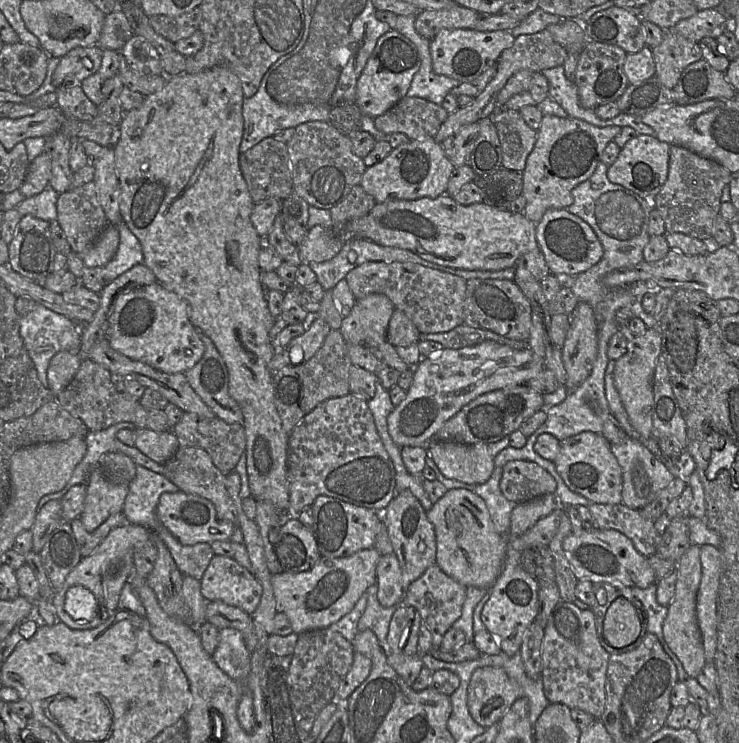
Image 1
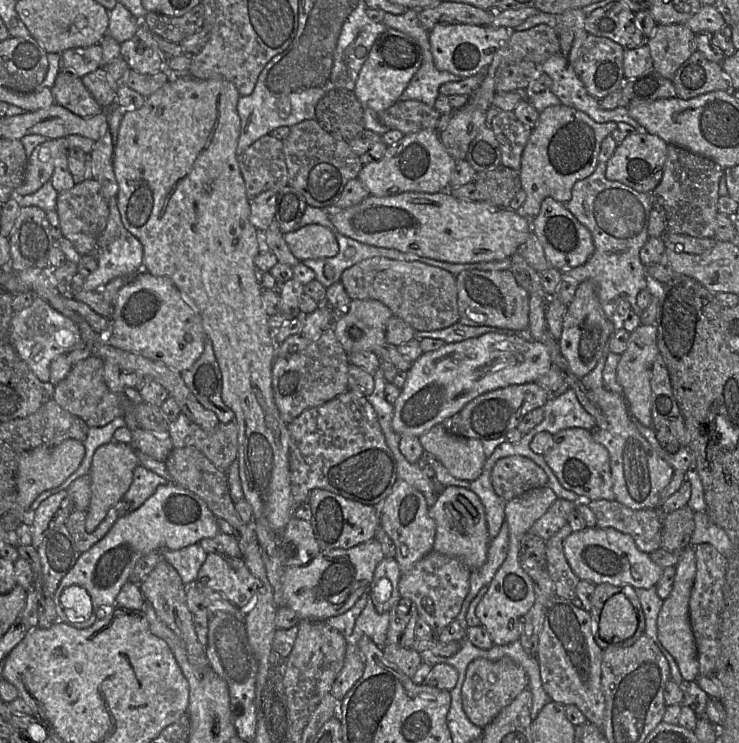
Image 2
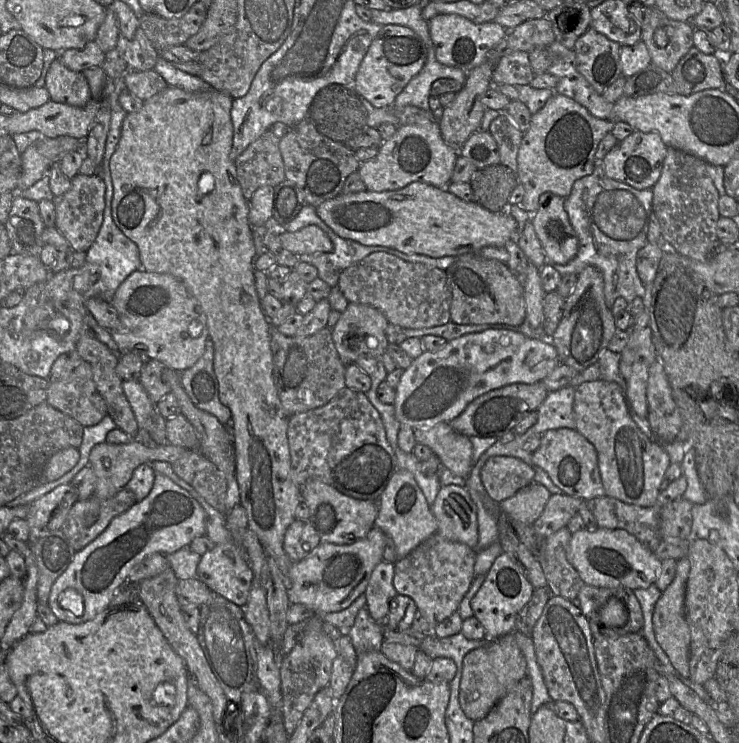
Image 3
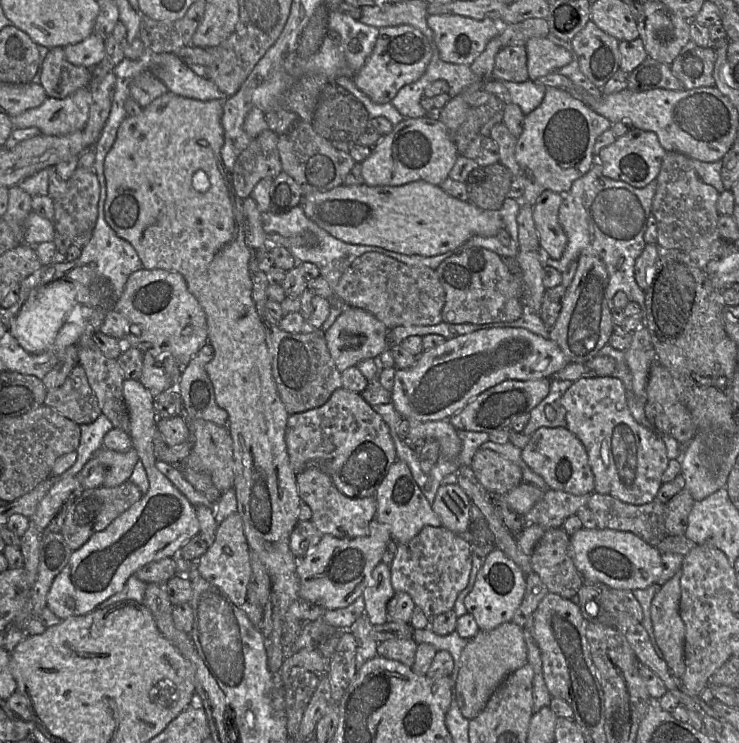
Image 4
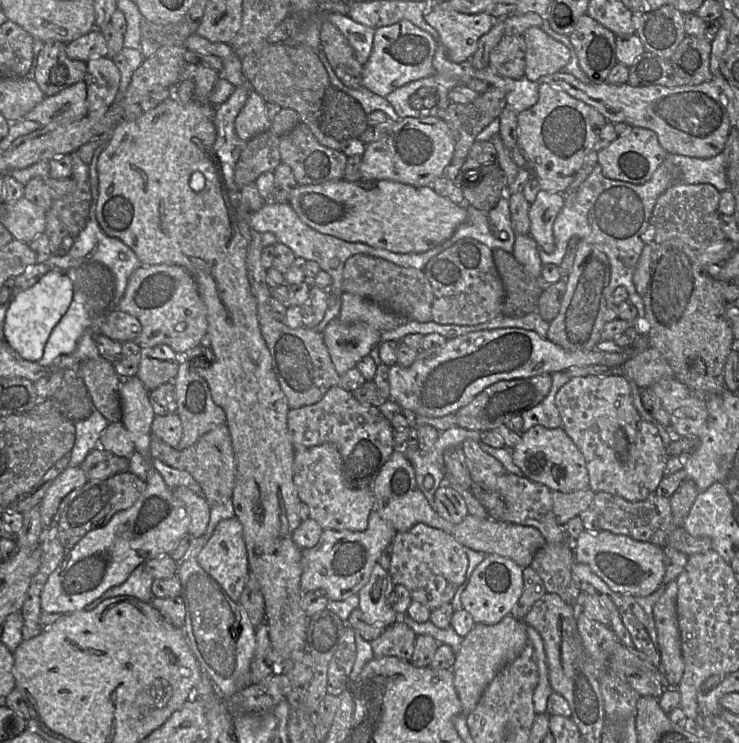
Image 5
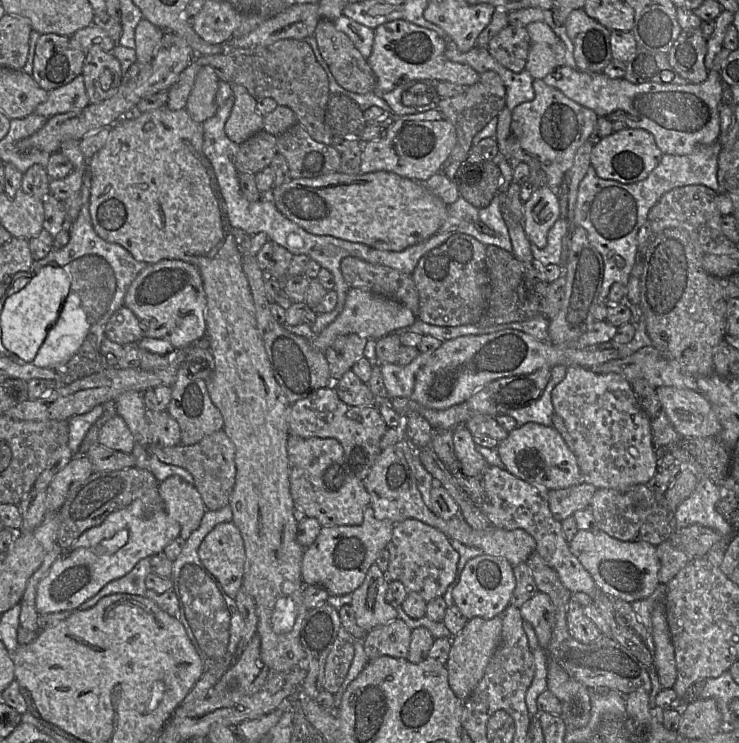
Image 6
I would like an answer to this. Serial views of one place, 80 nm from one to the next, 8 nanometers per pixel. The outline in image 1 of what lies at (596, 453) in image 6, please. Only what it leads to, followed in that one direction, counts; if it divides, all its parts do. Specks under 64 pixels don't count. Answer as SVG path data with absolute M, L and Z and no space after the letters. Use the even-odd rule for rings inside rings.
M628 437L621 443L611 444L611 450L622 469L622 503L629 508L640 510L675 478L666 465L636 439Z

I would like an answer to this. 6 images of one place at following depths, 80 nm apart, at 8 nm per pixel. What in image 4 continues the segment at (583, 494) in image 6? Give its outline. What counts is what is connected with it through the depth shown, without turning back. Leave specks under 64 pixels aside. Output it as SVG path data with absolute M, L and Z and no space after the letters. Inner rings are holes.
M547 489L541 499L538 525L545 531L562 528L564 521L586 507L589 495L573 495L559 490Z

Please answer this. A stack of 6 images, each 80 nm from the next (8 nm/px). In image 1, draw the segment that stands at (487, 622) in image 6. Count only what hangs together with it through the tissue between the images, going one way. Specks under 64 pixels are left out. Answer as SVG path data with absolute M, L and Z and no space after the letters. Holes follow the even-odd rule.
M483 667L476 669L472 675L467 691L467 706L473 720L484 727L491 727L499 722L502 716L521 697L519 687L501 668Z

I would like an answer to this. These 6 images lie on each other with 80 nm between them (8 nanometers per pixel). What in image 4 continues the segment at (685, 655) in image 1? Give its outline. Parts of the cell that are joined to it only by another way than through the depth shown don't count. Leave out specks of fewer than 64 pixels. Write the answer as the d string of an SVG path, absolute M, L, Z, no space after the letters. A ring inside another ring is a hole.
M681 569L669 579L654 596L651 603L651 621L656 643L676 679L685 673L685 625L680 616Z

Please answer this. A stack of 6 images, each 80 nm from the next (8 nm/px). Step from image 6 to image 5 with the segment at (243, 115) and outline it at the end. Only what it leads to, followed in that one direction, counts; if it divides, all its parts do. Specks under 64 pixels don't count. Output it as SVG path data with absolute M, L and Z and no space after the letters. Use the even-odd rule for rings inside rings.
M251 91L238 113L235 122L235 132L243 141L249 141L257 134L269 130L271 121L265 114L265 101L255 91Z

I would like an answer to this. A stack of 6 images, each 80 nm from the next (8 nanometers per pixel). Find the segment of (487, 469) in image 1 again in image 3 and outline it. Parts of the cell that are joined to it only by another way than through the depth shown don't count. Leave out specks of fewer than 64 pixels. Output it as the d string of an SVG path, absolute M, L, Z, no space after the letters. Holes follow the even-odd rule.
M446 422L414 429L414 437L417 443L429 447L451 472L463 478L469 476L473 454L469 437L458 433Z

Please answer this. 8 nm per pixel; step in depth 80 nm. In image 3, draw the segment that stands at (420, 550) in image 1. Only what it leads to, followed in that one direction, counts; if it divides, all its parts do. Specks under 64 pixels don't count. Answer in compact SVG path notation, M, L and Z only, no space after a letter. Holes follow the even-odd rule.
M396 470L378 499L378 514L375 520L375 526L393 540L396 560L405 557L437 533L437 521L430 508L413 475L406 470Z

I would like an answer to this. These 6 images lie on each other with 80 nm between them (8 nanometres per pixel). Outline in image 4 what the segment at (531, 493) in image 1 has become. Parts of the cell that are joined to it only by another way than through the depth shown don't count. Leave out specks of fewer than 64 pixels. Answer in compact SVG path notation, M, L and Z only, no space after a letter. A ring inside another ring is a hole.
M478 449L470 465L476 479L493 496L504 496L523 482L522 470L509 459Z

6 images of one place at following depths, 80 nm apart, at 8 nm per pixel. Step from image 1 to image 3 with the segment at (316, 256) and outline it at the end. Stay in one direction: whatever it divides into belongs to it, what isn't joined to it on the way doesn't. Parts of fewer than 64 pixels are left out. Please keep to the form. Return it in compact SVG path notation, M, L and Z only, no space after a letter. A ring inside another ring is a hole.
M308 225L296 232L284 231L279 240L286 250L294 255L328 253L333 243L328 235L316 225Z

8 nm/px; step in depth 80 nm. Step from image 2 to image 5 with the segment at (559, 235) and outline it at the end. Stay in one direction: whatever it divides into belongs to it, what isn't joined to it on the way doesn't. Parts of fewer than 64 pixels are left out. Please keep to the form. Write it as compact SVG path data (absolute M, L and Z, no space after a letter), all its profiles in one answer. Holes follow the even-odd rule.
M539 191L529 207L530 233L538 247L551 254L555 250L554 221L564 206L562 193Z

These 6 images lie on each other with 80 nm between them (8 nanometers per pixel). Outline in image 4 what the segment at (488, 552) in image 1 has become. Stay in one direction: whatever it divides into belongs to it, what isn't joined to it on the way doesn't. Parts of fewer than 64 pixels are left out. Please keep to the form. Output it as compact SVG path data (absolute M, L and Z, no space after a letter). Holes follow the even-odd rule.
M458 484L441 485L437 490L432 510L439 517L441 527L464 535L471 528L471 501Z

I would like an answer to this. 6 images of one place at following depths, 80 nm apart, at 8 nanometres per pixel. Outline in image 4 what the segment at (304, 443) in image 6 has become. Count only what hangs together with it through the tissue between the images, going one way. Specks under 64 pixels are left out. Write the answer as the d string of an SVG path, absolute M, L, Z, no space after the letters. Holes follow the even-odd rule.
M309 467L296 474L296 484L300 499L311 509L312 523L322 535L351 539L368 534L369 523L376 517L375 497L350 498L344 495L318 467Z

